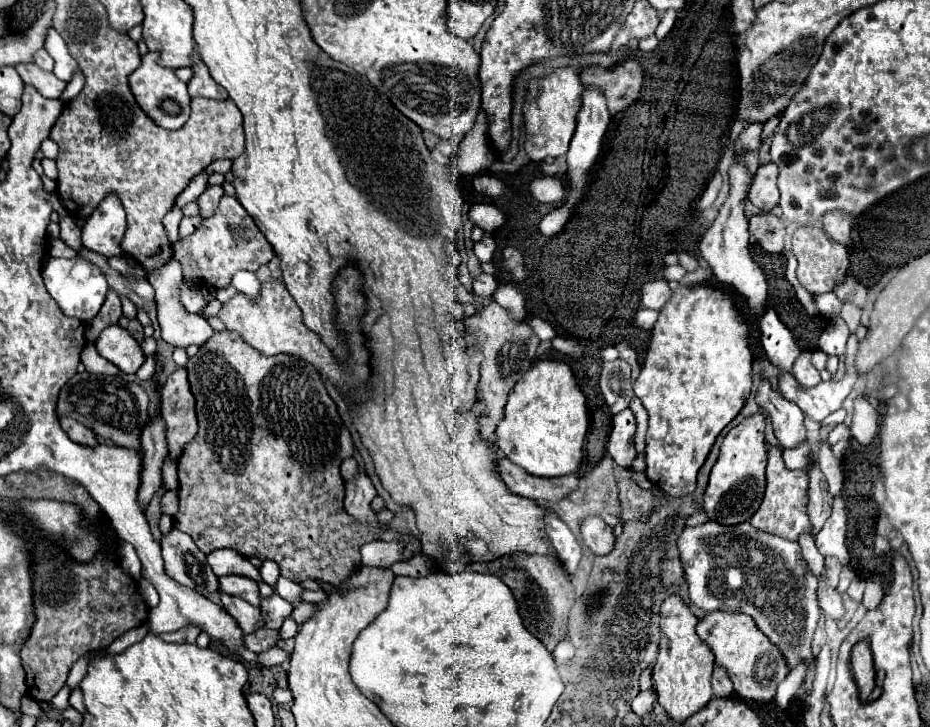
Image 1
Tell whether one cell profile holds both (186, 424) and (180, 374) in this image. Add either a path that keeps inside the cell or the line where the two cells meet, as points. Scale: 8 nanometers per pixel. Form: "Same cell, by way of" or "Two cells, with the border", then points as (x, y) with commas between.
Same cell, by way of (182, 399)

